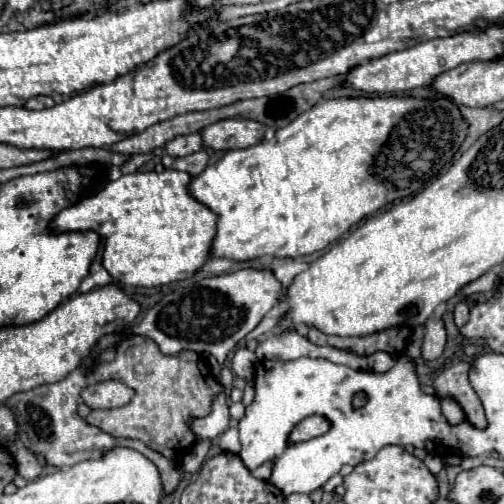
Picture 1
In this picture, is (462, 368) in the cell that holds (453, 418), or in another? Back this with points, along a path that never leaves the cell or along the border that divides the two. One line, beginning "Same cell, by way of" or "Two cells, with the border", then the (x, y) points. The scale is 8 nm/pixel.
Two cells, with the border (441, 399), (443, 397), (450, 397), (451, 399), (454, 399), (461, 406), (461, 409), (463, 409), (466, 420)

